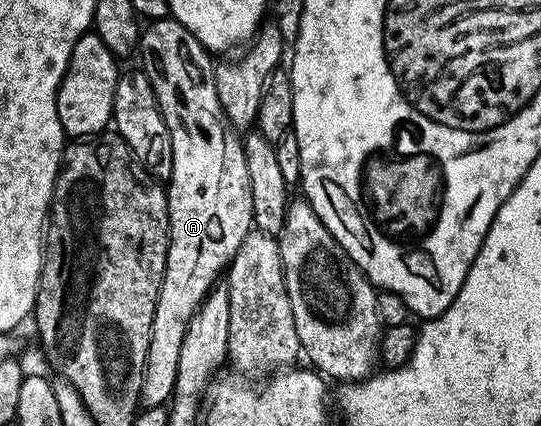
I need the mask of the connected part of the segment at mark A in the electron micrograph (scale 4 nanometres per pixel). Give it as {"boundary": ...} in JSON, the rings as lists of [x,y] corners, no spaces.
{"boundary":[[[171,16],[152,19],[143,26],[140,34],[140,43],[138,46],[138,58],[142,64],[142,72],[147,75],[150,87],[156,96],[156,102],[160,108],[162,119],[168,128],[168,134],[172,140],[172,175],[167,178],[166,192],[168,195],[168,258],[166,259],[166,267],[164,268],[164,278],[160,284],[160,298],[156,304],[154,311],[154,323],[152,324],[152,338],[150,339],[150,351],[146,355],[146,367],[142,375],[142,391],[140,392],[141,406],[146,410],[156,409],[159,405],[167,406],[172,400],[172,392],[176,386],[178,379],[178,359],[182,355],[182,339],[186,335],[186,327],[190,323],[190,319],[194,315],[197,307],[206,299],[206,295],[212,290],[212,286],[221,280],[222,274],[232,263],[232,256],[238,251],[238,247],[242,247],[242,239],[246,239],[246,235],[253,232],[252,223],[252,196],[250,195],[250,175],[246,171],[246,163],[244,162],[243,152],[236,151],[233,155],[228,150],[228,133],[229,126],[224,120],[224,112],[218,103],[218,91],[216,90],[216,71],[214,68],[213,54],[205,49],[202,43],[198,43],[198,39],[194,39],[194,35],[190,35],[190,31],[186,31],[186,27],[182,27],[182,23],[172,20]]]}

